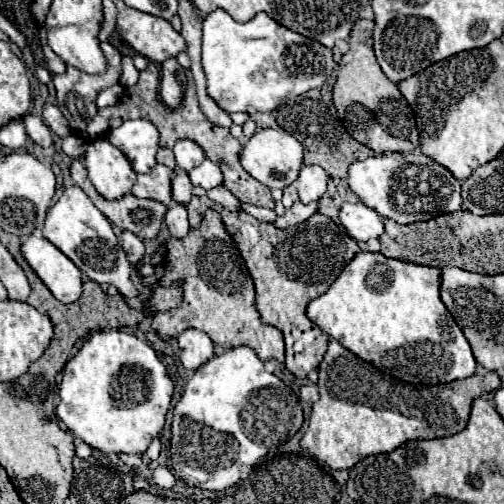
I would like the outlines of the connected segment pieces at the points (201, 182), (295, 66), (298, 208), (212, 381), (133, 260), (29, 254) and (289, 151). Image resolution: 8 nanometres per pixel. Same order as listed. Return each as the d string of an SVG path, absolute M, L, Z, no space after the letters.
M205 159L199 167L191 169L189 177L191 177L193 185L199 185L203 189L213 189L213 187L217 187L217 185L223 183L223 173L221 173L219 165L215 165L209 159Z
M223 9L209 13L202 25L201 48L207 93L227 113L273 111L289 95L321 87L335 67L331 49L285 29L267 13L257 13L247 23L235 23Z
M295 201L295 203L285 211L283 217L277 217L275 225L277 225L279 229L287 229L287 227L291 227L291 225L299 225L299 223L307 221L315 211L317 211L317 203L315 203L315 201L309 203L309 205L303 205L303 203Z
M235 347L201 365L175 403L171 421L171 467L189 487L223 491L239 481L241 465L255 465L265 447L289 441L303 423L297 395L265 371L251 347Z
M125 231L119 241L121 241L121 247L123 247L125 253L127 253L127 261L129 261L131 265L137 265L137 263L143 259L143 255L145 255L145 245L143 245L143 241L141 241L139 237L135 237L133 233L129 233L129 231Z
M39 231L23 241L21 253L57 301L75 303L81 297L81 271Z
M259 129L243 145L239 159L241 159L243 169L251 177L255 177L259 183L263 183L263 185L267 185L271 189L273 187L283 189L283 187L291 185L297 179L297 175L299 175L299 169L303 165L303 147L301 147L301 143L295 137L291 137L283 129L281 131L277 131L277 129Z

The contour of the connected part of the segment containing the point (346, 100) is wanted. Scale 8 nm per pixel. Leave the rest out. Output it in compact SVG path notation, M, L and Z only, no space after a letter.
M357 19L349 37L349 51L341 57L339 67L337 67L337 79L333 85L333 103L337 109L337 115L341 117L347 133L357 139L359 143L363 143L365 147L369 147L375 153L387 153L387 151L399 151L399 153L407 153L407 151L415 151L419 147L419 133L415 127L415 115L413 109L409 107L409 103L405 101L405 97L401 95L401 91L397 89L395 83L391 83L383 71L379 71L379 63L375 59L373 53L373 21L367 19Z

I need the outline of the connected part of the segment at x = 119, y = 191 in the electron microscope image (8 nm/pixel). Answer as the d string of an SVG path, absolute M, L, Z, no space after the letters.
M91 141L83 155L83 165L89 171L89 179L101 197L111 201L131 193L137 173L113 143Z

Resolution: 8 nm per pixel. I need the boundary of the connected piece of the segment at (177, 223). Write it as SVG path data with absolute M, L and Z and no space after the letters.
M179 203L171 205L167 215L165 215L165 225L167 229L175 229L177 233L187 235L189 233L189 223L187 223L187 209Z

